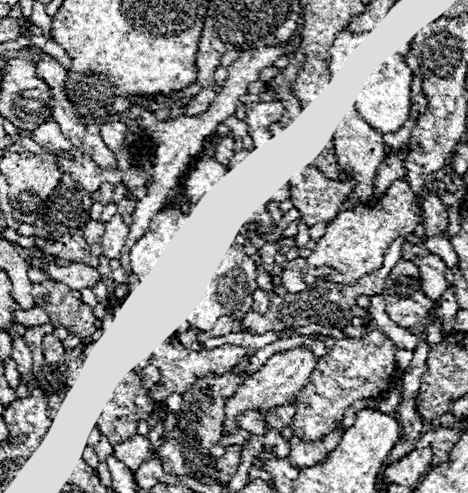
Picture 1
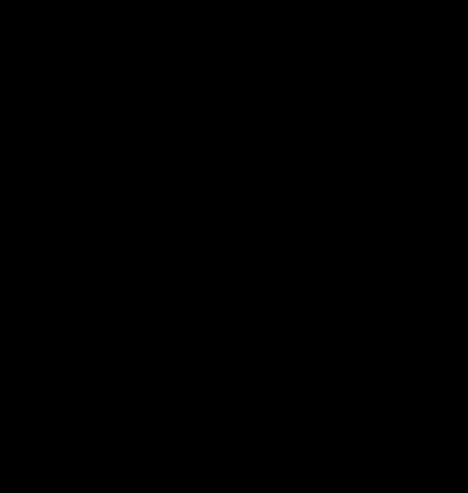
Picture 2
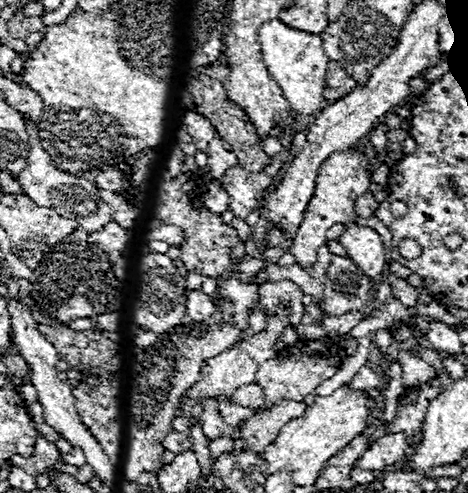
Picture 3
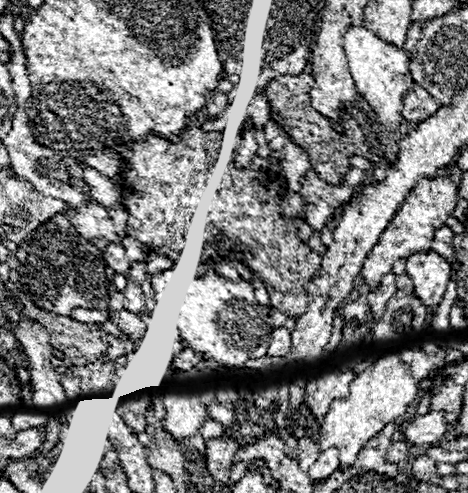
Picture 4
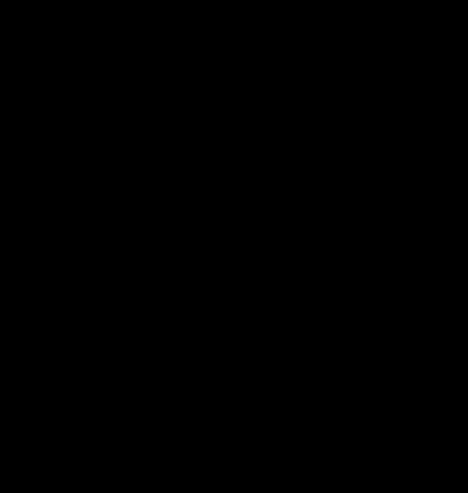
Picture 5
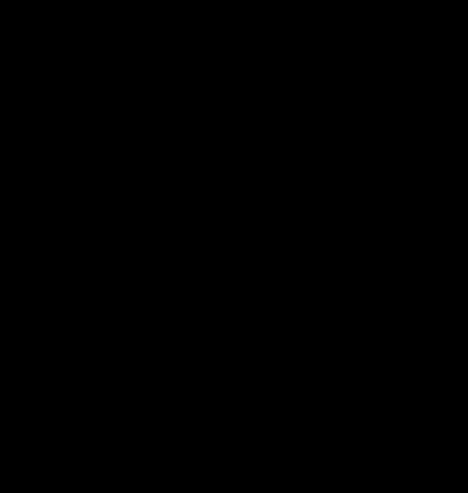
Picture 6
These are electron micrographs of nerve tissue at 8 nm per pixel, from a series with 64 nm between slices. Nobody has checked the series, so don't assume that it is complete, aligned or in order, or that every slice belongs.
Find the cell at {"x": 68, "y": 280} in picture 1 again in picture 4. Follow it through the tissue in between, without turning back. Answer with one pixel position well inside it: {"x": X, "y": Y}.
{"x": 132, "y": 327}

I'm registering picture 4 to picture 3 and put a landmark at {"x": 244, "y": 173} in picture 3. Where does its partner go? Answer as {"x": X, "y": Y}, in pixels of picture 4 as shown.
{"x": 320, "y": 183}

